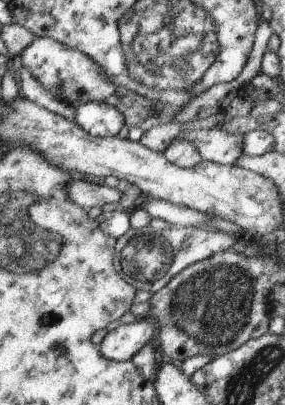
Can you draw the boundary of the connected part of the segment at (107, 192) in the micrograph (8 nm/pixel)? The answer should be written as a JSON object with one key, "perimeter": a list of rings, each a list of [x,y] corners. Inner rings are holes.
{"perimeter":[[[73,180],[66,184],[66,196],[70,202],[78,204],[82,210],[88,211],[92,206],[104,206],[119,202],[121,191],[118,188],[110,188],[106,185],[86,182],[86,180]]]}

